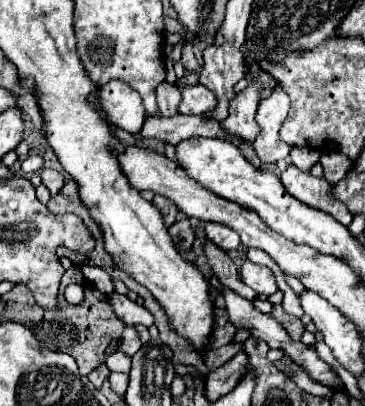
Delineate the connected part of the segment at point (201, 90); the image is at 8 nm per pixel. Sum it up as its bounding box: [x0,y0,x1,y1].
[179,84,217,114]

